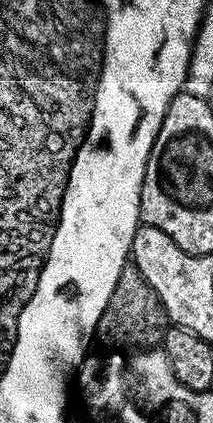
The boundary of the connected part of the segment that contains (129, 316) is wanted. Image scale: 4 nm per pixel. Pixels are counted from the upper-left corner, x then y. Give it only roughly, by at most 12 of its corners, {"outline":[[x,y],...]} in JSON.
{"outline":[[125,266],[95,338],[108,349],[152,349],[163,340],[160,299]]}

